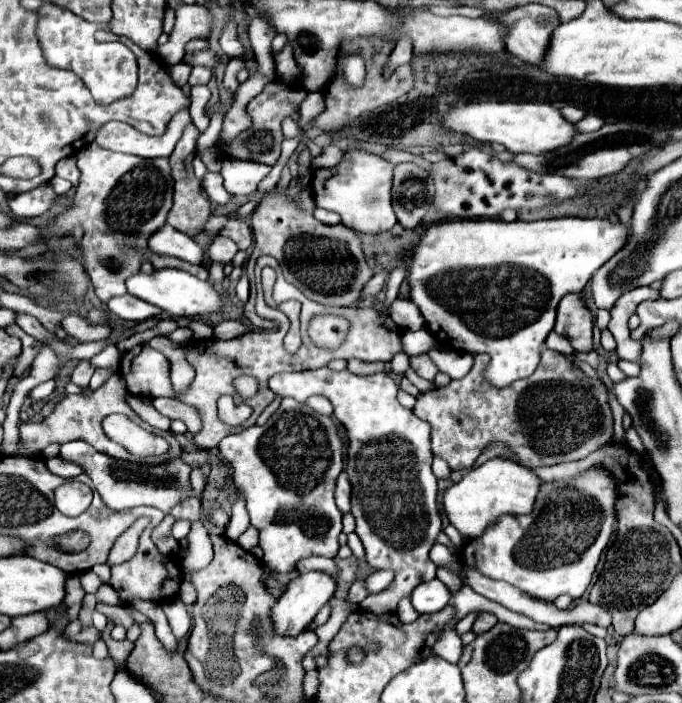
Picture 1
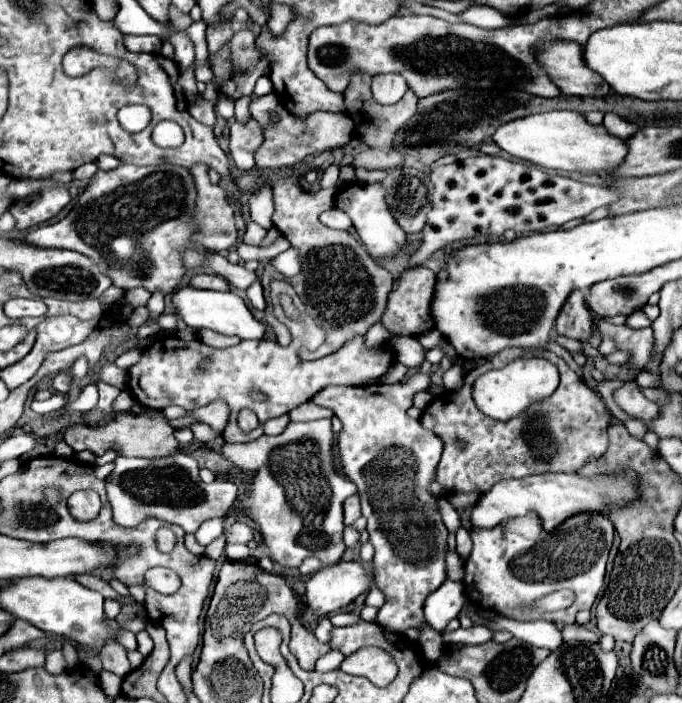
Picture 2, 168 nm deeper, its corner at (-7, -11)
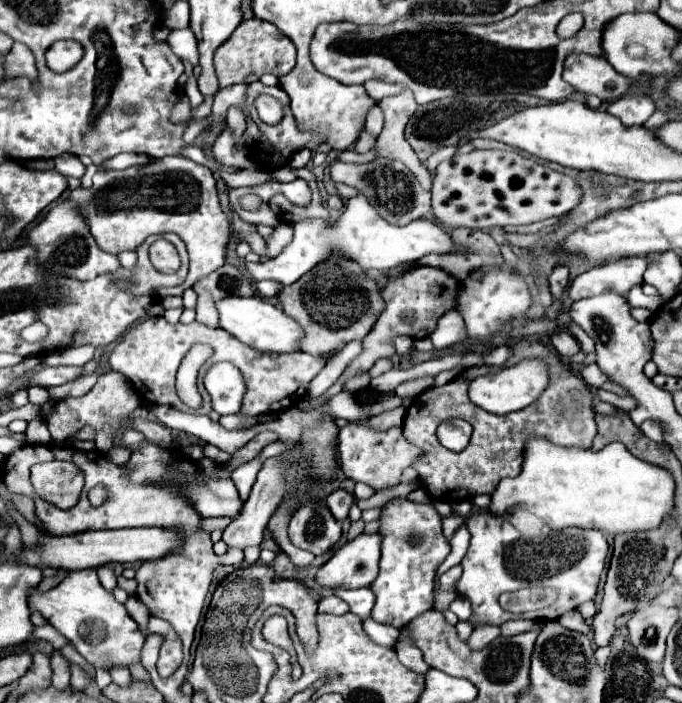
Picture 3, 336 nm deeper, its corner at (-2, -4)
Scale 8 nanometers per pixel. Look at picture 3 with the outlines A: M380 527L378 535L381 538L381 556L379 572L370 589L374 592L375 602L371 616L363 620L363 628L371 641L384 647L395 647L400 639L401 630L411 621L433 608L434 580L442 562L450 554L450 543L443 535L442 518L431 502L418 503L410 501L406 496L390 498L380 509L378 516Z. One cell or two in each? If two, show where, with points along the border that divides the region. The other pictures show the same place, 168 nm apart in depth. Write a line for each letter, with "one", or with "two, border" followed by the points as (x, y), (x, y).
A: two, border (370, 616), (385, 624), (400, 630)

